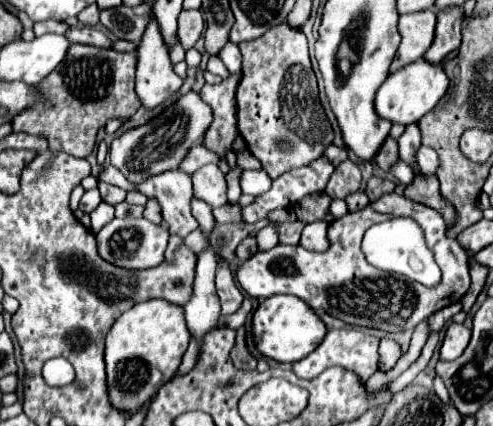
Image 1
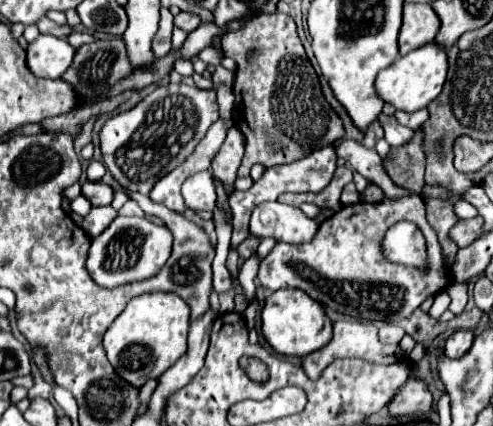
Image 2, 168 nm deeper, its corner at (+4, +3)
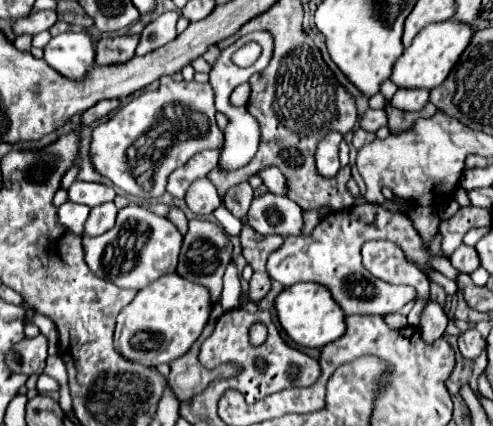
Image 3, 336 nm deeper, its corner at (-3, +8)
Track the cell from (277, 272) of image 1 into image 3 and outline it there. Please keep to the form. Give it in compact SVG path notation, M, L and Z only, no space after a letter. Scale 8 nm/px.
M364 204L346 208L340 212L332 212L316 226L310 236L288 236L276 252L268 258L268 274L272 280L282 286L292 286L298 282L316 282L326 286L334 300L342 306L346 314L370 314L370 316L386 316L398 312L406 302L412 300L412 288L408 286L392 286L378 278L374 278L364 266L360 248L366 240L392 240L396 244L404 244L404 252L410 260L418 260L426 264L426 254L422 252L422 240L414 230L408 216L392 214L384 210L380 204Z

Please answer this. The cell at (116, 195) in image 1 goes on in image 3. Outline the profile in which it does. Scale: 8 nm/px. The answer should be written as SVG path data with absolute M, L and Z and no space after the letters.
M74 182L68 188L68 200L76 202L76 204L84 204L84 206L98 206L98 204L106 204L112 202L116 196L116 192L110 186L104 184L90 184L90 182Z

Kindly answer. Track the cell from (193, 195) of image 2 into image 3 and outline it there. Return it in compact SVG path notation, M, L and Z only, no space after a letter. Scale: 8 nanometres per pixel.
M208 178L196 180L196 182L188 188L188 192L186 192L186 196L184 196L184 202L186 202L186 206L188 206L194 214L198 214L198 216L208 216L208 214L212 214L212 212L220 206L218 192L216 192L214 184L212 184Z

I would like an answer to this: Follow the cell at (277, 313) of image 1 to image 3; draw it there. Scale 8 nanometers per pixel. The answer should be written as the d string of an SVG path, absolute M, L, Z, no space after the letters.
M300 282L296 286L284 288L276 298L276 310L278 310L280 326L300 346L324 348L326 344L334 342L346 332L346 322L344 322L346 316L342 308L336 304L336 300L332 300L332 294L328 292L328 288L324 288L322 284Z

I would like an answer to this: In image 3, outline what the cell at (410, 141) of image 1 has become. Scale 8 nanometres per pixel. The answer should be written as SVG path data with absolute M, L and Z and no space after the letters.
M398 88L396 94L392 96L392 106L400 110L422 110L424 104L428 102L428 90L424 88Z

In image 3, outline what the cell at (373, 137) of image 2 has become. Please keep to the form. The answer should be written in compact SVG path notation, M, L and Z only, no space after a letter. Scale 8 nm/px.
M368 108L364 112L364 116L360 118L360 126L366 132L376 132L384 124L386 124L386 112L384 110L372 110L372 108Z

